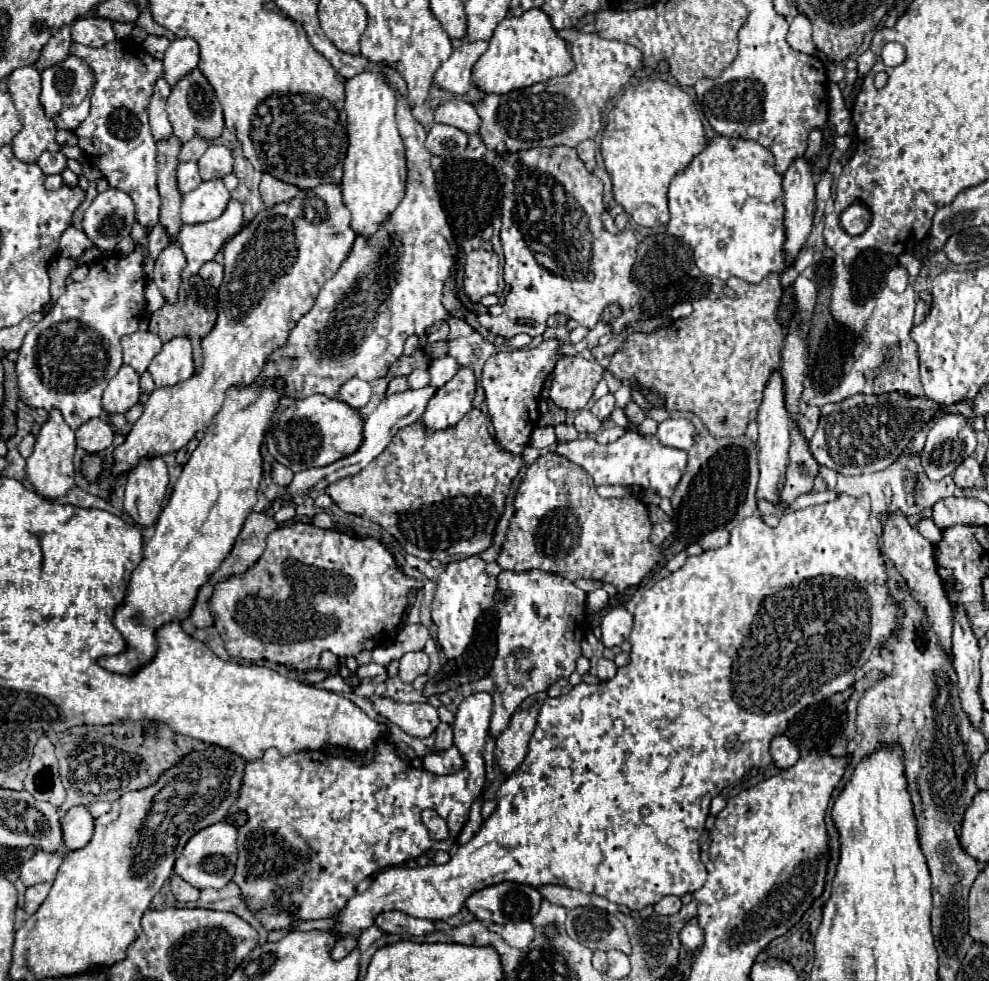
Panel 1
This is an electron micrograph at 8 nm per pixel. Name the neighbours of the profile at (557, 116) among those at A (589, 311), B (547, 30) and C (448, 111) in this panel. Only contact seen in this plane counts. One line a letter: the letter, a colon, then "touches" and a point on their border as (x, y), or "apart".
A: touches (537, 147)
B: touches (547, 79)
C: touches (479, 116)

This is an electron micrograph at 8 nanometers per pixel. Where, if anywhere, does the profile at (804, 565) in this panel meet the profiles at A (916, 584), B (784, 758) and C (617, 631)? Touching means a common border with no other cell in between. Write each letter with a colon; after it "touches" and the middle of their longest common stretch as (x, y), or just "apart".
A: touches (880, 542)
B: touches (769, 746)
C: touches (632, 617)

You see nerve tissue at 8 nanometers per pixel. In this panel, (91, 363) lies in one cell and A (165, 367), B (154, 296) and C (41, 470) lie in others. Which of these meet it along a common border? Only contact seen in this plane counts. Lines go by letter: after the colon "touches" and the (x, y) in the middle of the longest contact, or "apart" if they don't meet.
A: apart
B: touches (144, 296)
C: touches (63, 418)

